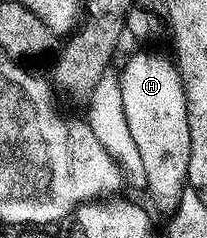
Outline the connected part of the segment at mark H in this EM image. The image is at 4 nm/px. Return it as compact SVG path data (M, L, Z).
M139 51L123 67L121 74L123 113L141 153L145 187L151 190L161 210L171 213L182 204L189 173L189 113L187 93L178 66L163 55Z

